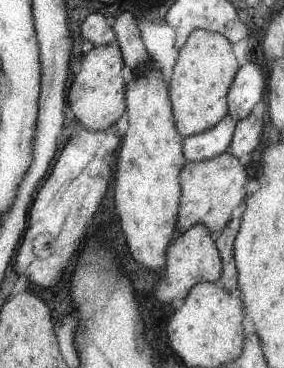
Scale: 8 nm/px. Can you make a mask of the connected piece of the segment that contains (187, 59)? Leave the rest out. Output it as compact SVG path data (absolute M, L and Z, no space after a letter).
M198 29L186 39L173 67L173 79L169 81L173 121L181 135L189 137L203 133L226 117L229 111L227 95L238 71L239 61L226 36Z

